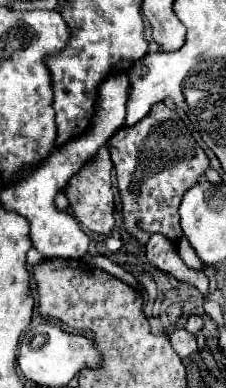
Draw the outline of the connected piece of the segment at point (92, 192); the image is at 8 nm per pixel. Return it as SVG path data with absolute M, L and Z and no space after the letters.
M103 145L99 149L99 153L89 163L85 163L85 167L81 167L81 171L77 175L73 175L73 179L69 179L69 183L65 187L65 195L69 199L73 217L81 223L83 229L99 233L99 235L109 235L109 231L115 225L115 219L113 219L115 199L113 199L113 191L111 191L111 169L113 169L113 163L111 163L109 151Z

